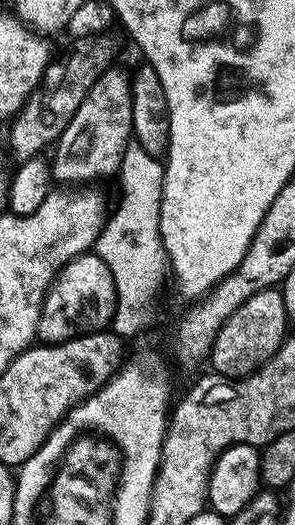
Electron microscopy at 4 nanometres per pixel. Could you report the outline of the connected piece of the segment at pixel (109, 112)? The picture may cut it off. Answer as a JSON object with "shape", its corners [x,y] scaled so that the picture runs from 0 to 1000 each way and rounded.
{"shape":[[[400,130],[359,133],[315,160],[302,183],[275,190],[275,206],[234,229],[220,251],[180,280],[186,301],[173,309],[176,341],[214,350],[288,350],[302,339],[342,331],[386,333],[400,326],[417,291],[447,261],[451,190],[444,189],[444,152]]]}

